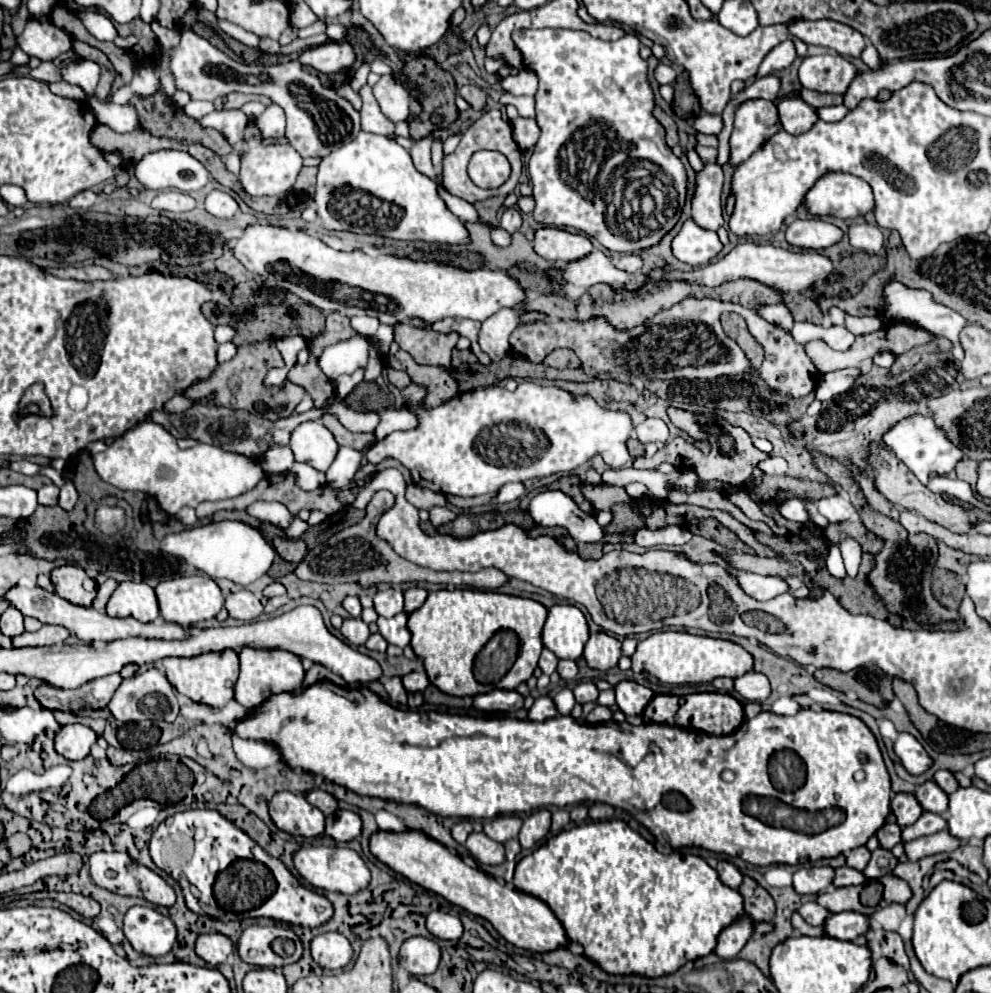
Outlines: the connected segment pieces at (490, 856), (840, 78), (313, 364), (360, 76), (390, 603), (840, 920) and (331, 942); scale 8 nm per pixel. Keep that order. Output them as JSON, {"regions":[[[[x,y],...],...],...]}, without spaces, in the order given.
{"regions":[[[[472,832],[470,838],[464,844],[468,852],[480,862],[488,866],[498,866],[504,862],[504,846],[500,842],[490,840],[486,834],[476,834]]],[[[820,54],[820,56],[806,56],[798,76],[804,88],[816,92],[832,92],[844,94],[848,84],[856,78],[856,68],[852,62],[840,54]]],[[[310,354],[308,362],[302,364],[302,366],[294,366],[290,372],[288,372],[288,378],[290,382],[294,384],[300,384],[306,388],[306,392],[314,398],[316,406],[322,408],[326,406],[326,398],[332,396],[332,380],[326,378],[326,374],[322,374],[322,370],[318,370],[318,362],[316,362],[316,356]]],[[[367,63],[362,64],[355,72],[353,78],[350,81],[350,86],[356,93],[359,93],[360,88],[367,83],[369,72],[370,65]]],[[[390,586],[388,590],[380,590],[374,594],[374,610],[384,618],[392,618],[394,614],[402,612],[402,606],[404,600],[400,586]]],[[[840,912],[830,914],[826,920],[826,934],[838,940],[854,940],[856,936],[862,936],[870,930],[870,922],[866,914],[854,914],[854,912]]],[[[324,932],[312,940],[310,954],[318,966],[328,970],[340,970],[350,962],[354,952],[346,936],[338,932]]]]}

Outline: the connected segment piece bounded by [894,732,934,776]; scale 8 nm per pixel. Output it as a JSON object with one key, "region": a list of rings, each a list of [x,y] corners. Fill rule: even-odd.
{"region":[[[902,732],[900,738],[894,742],[894,752],[912,776],[924,774],[934,764],[934,760],[928,756],[922,744],[912,734],[906,734],[906,732]]]}

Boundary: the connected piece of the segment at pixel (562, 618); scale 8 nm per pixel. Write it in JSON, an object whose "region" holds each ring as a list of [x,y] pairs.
{"region":[[[554,604],[548,610],[542,642],[558,658],[578,660],[588,640],[588,624],[584,614],[574,604]]]}

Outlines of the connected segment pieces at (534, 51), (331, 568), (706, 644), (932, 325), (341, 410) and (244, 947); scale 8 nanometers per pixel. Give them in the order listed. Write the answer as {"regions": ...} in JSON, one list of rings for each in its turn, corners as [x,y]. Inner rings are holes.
{"regions":[[[[516,30],[512,40],[520,48],[524,56],[524,64],[538,74],[540,86],[536,92],[536,120],[542,130],[538,144],[530,156],[528,174],[534,188],[536,208],[534,220],[542,226],[556,226],[556,228],[576,228],[592,238],[596,238],[604,248],[616,252],[636,252],[656,244],[676,222],[680,216],[680,208],[684,204],[686,192],[686,176],[682,162],[672,154],[664,140],[664,128],[654,120],[654,94],[646,80],[646,62],[640,58],[638,50],[642,44],[636,36],[626,34],[616,42],[604,42],[592,38],[588,32],[578,30]],[[626,160],[650,160],[652,164],[660,164],[666,176],[672,178],[672,186],[678,192],[678,212],[666,220],[666,226],[660,226],[652,232],[652,236],[644,236],[636,242],[628,242],[624,236],[610,234],[604,216],[606,216],[606,202],[604,190],[608,184],[610,172],[626,162]]],[[[378,490],[378,494],[372,496],[372,500],[366,506],[366,516],[342,532],[332,534],[324,544],[318,544],[314,550],[306,554],[306,558],[296,566],[294,574],[300,580],[308,582],[322,582],[322,584],[346,584],[346,582],[358,582],[362,588],[370,588],[374,584],[386,582],[386,584],[402,584],[402,582],[438,582],[438,584],[450,584],[450,586],[470,586],[478,590],[496,590],[506,582],[506,576],[496,568],[484,568],[476,574],[468,572],[436,572],[430,568],[416,566],[402,556],[398,556],[384,540],[376,538],[374,528],[378,518],[384,510],[388,510],[394,504],[394,496],[388,490]]],[[[654,632],[646,640],[638,642],[638,648],[632,656],[632,670],[650,672],[660,682],[666,684],[704,684],[712,682],[718,676],[738,678],[754,668],[754,658],[740,644],[730,640],[710,638],[710,636],[692,636],[688,632]]],[[[890,278],[890,280],[884,284],[882,302],[886,304],[886,308],[884,308],[884,316],[886,316],[886,318],[892,318],[892,320],[896,320],[896,322],[918,324],[918,326],[928,328],[930,332],[936,332],[936,334],[952,340],[952,342],[954,342],[954,350],[952,350],[954,358],[956,358],[957,361],[961,361],[962,358],[964,358],[964,351],[960,348],[960,344],[958,344],[958,332],[962,330],[962,326],[966,326],[967,321],[962,318],[960,314],[956,314],[954,310],[950,310],[950,308],[934,302],[934,298],[932,298],[932,294],[930,294],[928,290],[910,288],[910,286],[902,284],[900,280]]],[[[342,402],[332,404],[326,412],[336,416],[342,422],[342,426],[348,428],[350,432],[374,432],[374,428],[380,422],[380,416],[376,412],[354,412]]],[[[248,926],[240,940],[238,940],[238,954],[240,958],[246,962],[246,964],[254,964],[254,966],[266,966],[266,968],[278,968],[278,966],[284,966],[297,962],[302,954],[303,947],[300,938],[289,929],[289,938],[295,943],[295,952],[285,958],[276,956],[272,950],[270,950],[270,942],[280,936],[276,934],[276,928],[270,928],[270,926]]]]}

